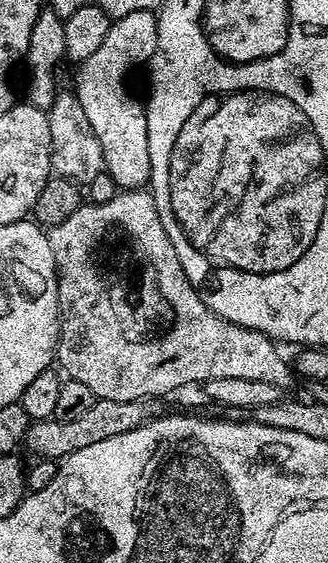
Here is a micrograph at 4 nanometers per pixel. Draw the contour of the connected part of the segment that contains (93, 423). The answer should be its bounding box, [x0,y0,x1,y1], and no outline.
[23,399,165,461]

